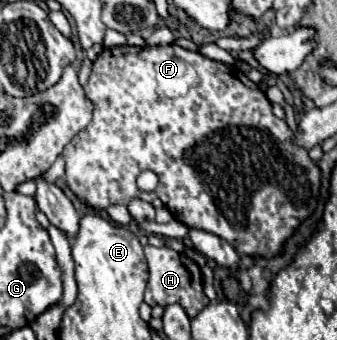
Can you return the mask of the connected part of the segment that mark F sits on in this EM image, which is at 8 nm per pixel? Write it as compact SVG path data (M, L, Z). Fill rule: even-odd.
M126 44L126 46L116 46L116 48L104 48L98 54L98 58L94 60L94 66L92 66L90 80L84 86L84 92L86 92L86 98L94 104L92 122L84 130L80 130L80 134L76 134L76 138L72 138L72 142L64 148L62 156L66 160L66 182L68 182L68 186L86 204L90 204L94 208L108 208L110 204L128 204L132 198L140 198L147 202L160 198L164 202L164 206L180 222L188 224L190 228L200 228L200 230L206 230L206 232L212 232L212 234L224 238L228 244L232 244L238 250L238 254L266 256L266 258L278 254L284 240L288 236L292 236L294 228L314 212L316 196L318 196L318 188L320 188L320 170L318 170L318 166L308 158L308 152L304 148L294 146L292 130L286 126L284 120L280 120L272 114L272 106L270 106L270 100L266 98L266 94L254 82L250 82L240 68L208 60L206 56L202 56L198 52L184 50L176 44L170 44L170 46L142 46L142 48ZM144 170L152 170L160 178L158 188L152 193L142 192L136 186L136 178Z

